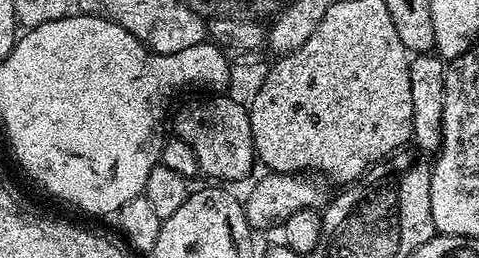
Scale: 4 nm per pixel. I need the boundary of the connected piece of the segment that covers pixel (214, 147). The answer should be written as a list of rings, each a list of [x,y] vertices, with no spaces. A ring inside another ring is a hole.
[[[215,93],[210,97],[203,97],[207,99],[199,99],[196,103],[187,103],[179,112],[175,115],[175,131],[174,134],[180,139],[184,139],[188,145],[193,149],[193,153],[197,157],[199,162],[199,170],[205,176],[208,175],[208,180],[211,181],[227,181],[223,179],[243,179],[251,171],[251,166],[256,166],[257,156],[255,154],[255,146],[253,145],[253,129],[251,128],[251,112],[246,106],[238,104],[237,101],[233,101],[230,96],[226,93]]]

